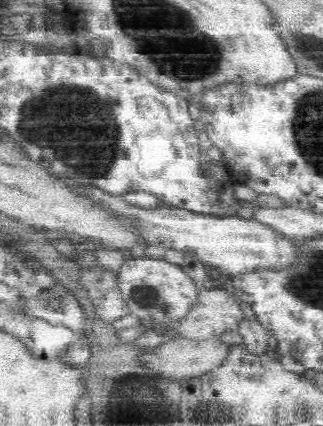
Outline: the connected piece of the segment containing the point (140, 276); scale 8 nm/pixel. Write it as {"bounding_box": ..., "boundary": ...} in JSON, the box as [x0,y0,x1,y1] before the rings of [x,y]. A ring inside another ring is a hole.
{"bounding_box":[117,257,200,326],"boundary":[[[128,257],[117,272],[117,284],[122,290],[122,295],[129,311],[138,317],[150,317],[157,325],[172,326],[187,317],[200,299],[200,290],[197,281],[190,276],[182,265],[168,263],[162,258]]]}

